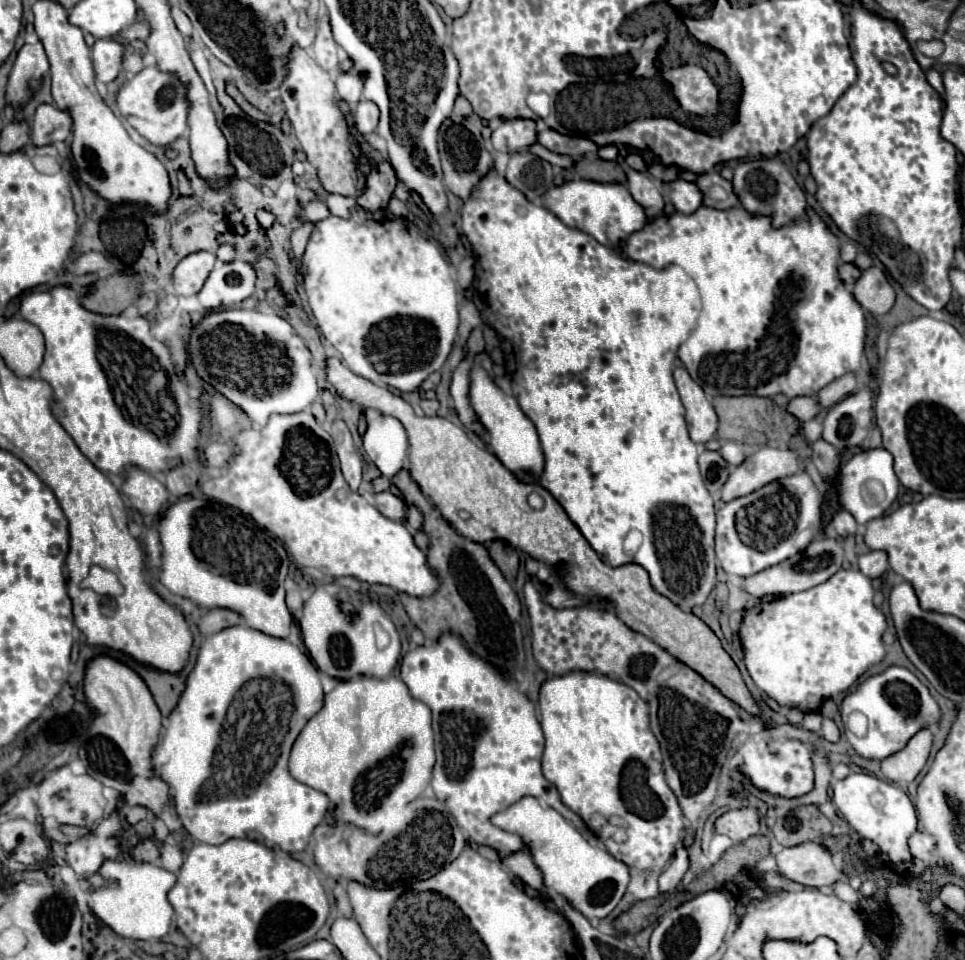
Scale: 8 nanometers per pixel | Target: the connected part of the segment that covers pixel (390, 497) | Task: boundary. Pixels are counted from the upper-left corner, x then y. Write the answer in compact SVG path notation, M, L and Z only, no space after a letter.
M382 491L376 495L376 509L388 517L388 519L394 519L394 521L402 521L404 515L406 515L406 505L404 505L404 499L390 493L390 491Z

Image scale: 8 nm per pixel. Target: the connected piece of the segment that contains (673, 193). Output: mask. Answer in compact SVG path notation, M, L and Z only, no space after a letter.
M676 179L668 183L668 189L670 189L670 201L680 213L694 213L702 205L702 193L696 183Z

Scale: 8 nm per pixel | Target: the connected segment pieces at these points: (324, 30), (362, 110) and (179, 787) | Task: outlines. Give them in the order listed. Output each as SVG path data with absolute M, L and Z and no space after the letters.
M322 11L320 21L318 21L318 33L316 33L316 41L310 49L314 61L324 67L324 69L334 69L338 65L338 43L332 37L332 29L330 29L330 19L328 13Z
M362 101L354 113L354 125L362 135L372 133L378 127L380 121L380 111L376 107L376 103L372 101Z
M236 623L234 627L226 627L226 629L222 629L214 635L208 635L204 639L204 643L200 647L200 653L198 653L198 659L196 659L196 665L190 673L190 679L186 681L186 691L182 693L182 699L178 701L178 707L166 719L166 733L160 739L158 747L154 749L154 755L152 755L154 769L170 785L178 817L182 819L182 825L192 835L192 839L196 839L200 843L210 843L210 845L218 845L218 843L224 843L228 839L252 839L252 841L258 841L258 843L274 845L278 849L282 849L284 853L298 853L298 851L304 851L308 847L312 831L322 821L330 801L328 801L328 797L324 797L322 791L316 791L316 789L296 781L290 775L288 755L290 755L292 743L296 741L302 727L308 723L310 717L314 717L322 709L322 699L324 699L324 693L322 693L318 669L310 663L310 659L296 645L288 643L286 639L274 639L274 637L270 637L266 633L260 633L260 631L242 623Z

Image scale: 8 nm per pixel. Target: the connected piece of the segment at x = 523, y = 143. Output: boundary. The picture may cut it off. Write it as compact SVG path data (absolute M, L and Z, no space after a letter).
M506 119L492 133L494 149L500 153L524 151L538 141L536 121L532 119Z

